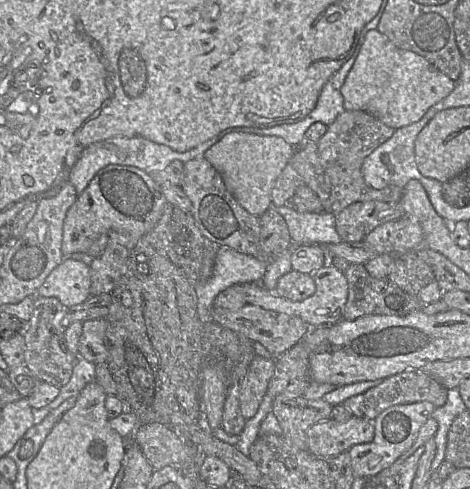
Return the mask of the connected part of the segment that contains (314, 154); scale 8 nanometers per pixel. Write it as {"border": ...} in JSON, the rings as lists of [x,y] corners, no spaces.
{"border":[[[345,110],[328,126],[327,132],[318,141],[307,141],[302,146],[296,147],[298,149],[289,163],[303,182],[319,196],[324,212],[337,216],[355,202],[400,202],[404,188],[389,185],[378,190],[368,185],[362,175],[364,159],[390,139],[395,130],[365,111]]]}

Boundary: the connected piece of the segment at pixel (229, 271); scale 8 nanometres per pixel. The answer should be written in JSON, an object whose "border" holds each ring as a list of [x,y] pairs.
{"border":[[[219,246],[212,276],[207,280],[200,279],[195,286],[201,323],[212,322],[214,300],[220,292],[237,284],[261,283],[267,264],[267,259],[238,252],[229,246]]]}

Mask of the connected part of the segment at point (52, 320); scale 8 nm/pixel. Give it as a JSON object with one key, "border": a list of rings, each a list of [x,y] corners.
{"border":[[[33,296],[33,314],[28,323],[23,325],[22,335],[25,340],[24,364],[41,381],[58,387],[66,385],[71,377],[76,356],[67,348],[61,321],[65,306],[55,297]]]}

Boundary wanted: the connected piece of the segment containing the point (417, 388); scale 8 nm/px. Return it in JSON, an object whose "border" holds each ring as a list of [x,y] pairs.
{"border":[[[419,369],[388,377],[366,392],[348,398],[342,405],[349,409],[354,417],[373,421],[381,412],[391,406],[427,401],[431,402],[435,407],[440,407],[446,403],[447,396],[448,390],[444,386],[423,369]]]}

